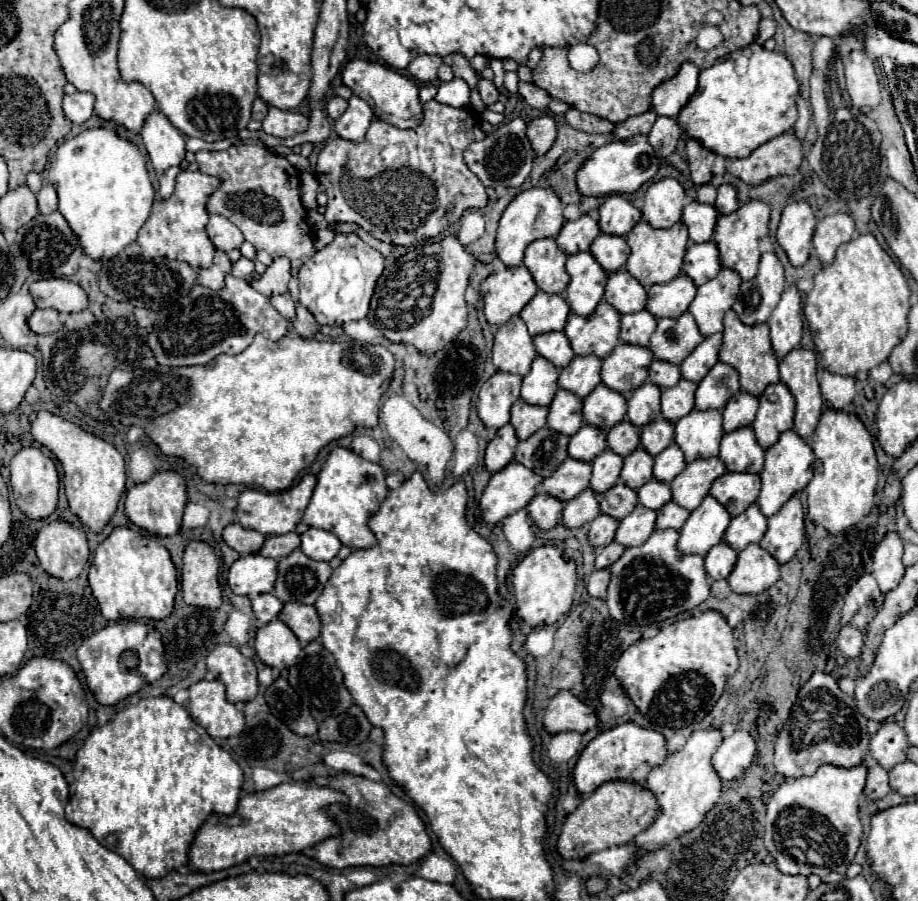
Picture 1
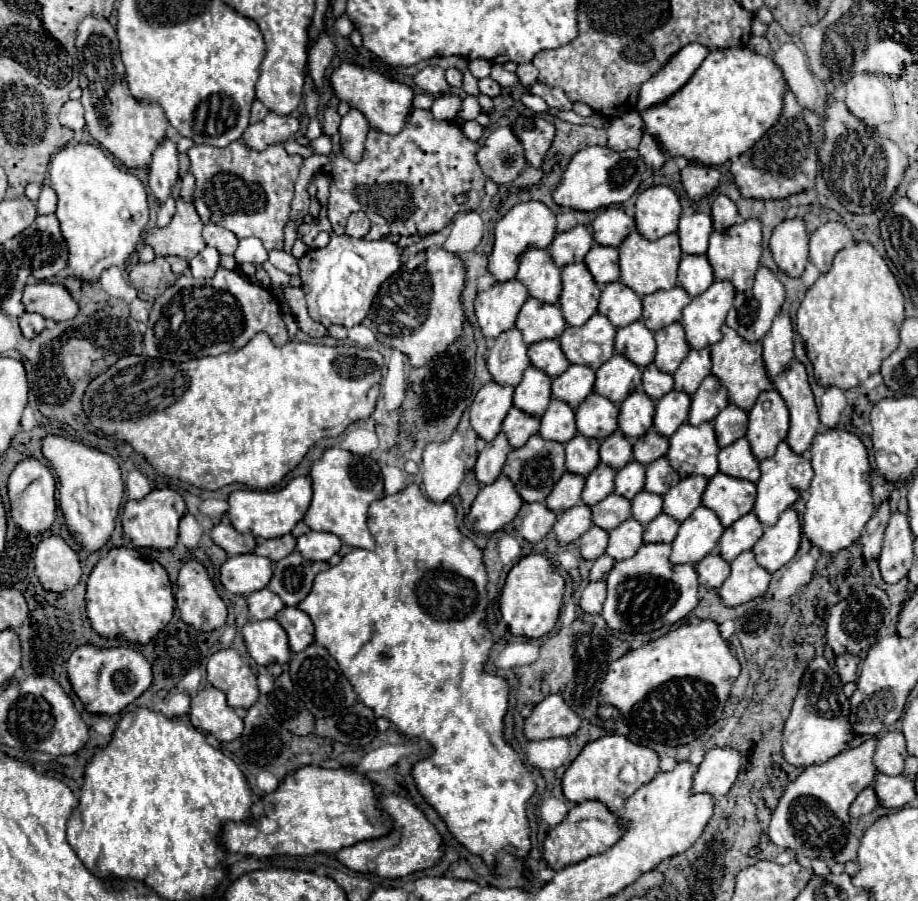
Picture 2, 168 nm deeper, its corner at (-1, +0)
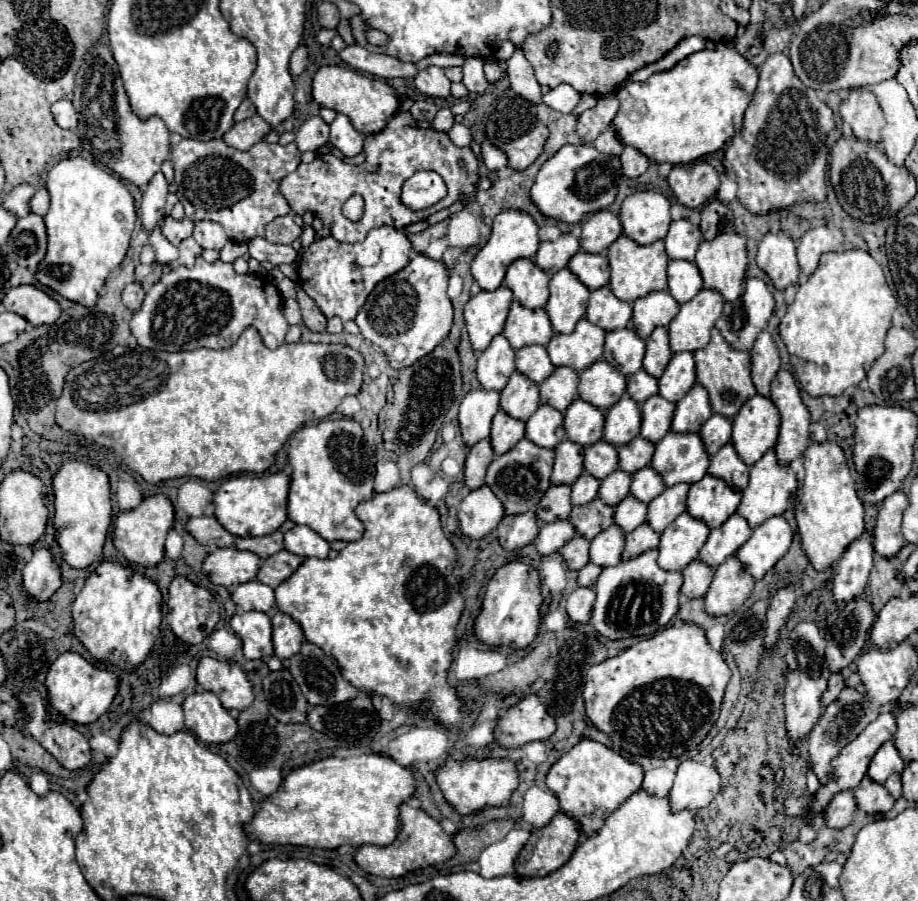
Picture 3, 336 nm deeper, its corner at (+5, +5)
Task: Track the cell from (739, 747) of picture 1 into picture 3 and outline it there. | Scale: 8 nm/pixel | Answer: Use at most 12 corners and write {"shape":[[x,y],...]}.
{"shape":[[685,760],[671,810],[701,810],[721,786],[711,762]]}

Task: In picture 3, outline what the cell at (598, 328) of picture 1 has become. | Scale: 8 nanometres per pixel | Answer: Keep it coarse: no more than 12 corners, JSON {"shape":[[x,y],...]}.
{"shape":[[581,318],[555,334],[547,352],[555,366],[581,372],[603,356],[605,332]]}

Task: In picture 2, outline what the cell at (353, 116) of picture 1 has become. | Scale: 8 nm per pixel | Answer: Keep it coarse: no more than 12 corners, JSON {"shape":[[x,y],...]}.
{"shape":[[359,109],[341,119],[341,149],[351,161],[363,155],[369,121]]}

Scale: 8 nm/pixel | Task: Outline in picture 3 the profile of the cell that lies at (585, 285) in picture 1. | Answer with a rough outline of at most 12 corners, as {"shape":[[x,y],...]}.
{"shape":[[563,268],[545,306],[555,334],[585,316],[589,288]]}

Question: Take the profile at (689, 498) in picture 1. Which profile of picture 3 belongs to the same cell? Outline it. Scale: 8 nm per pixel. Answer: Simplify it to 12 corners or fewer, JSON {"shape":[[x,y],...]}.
{"shape":[[687,484],[665,488],[647,508],[647,524],[661,534],[685,512]]}

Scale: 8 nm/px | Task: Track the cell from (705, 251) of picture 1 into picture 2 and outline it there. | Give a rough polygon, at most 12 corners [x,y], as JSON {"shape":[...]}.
{"shape":[[683,255],[679,285],[701,295],[715,281],[707,255]]}

